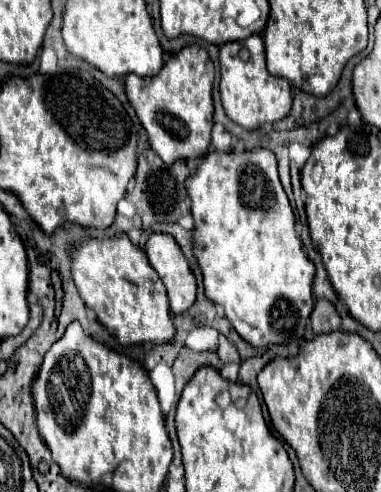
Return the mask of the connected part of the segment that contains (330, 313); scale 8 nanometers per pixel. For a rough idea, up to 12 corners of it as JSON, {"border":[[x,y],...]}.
{"border":[[316,299],[314,333],[334,333],[342,319],[328,299]]}

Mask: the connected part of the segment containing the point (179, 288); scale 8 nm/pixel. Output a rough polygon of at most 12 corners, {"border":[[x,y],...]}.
{"border":[[152,233],[146,255],[172,313],[196,299],[196,277],[176,239]]}

